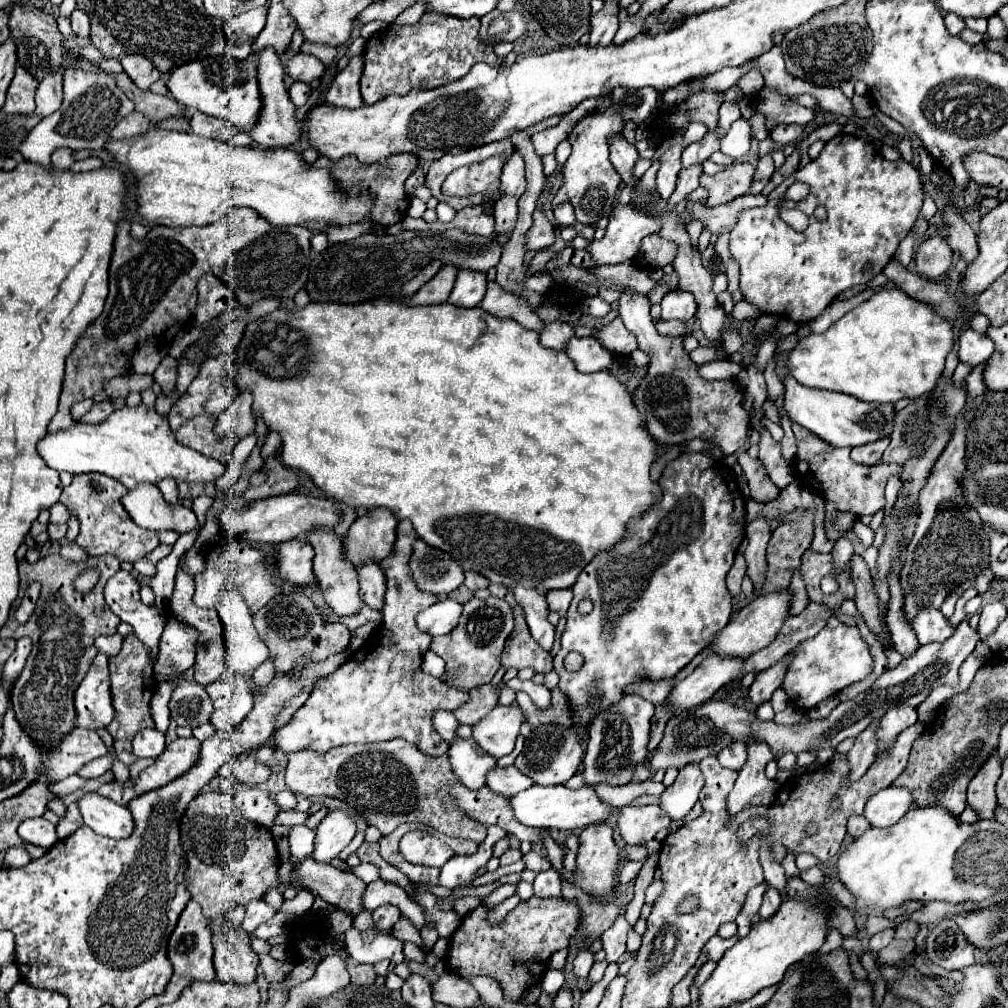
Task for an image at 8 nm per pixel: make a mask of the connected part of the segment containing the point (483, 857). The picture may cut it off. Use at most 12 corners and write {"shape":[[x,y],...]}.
{"shape":[[498,825],[474,855],[454,855],[440,869],[440,885],[472,887],[477,871],[492,857],[496,841],[506,835]]}

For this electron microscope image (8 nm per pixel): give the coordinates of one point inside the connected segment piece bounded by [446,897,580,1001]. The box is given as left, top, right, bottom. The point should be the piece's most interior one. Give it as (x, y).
(515, 953)

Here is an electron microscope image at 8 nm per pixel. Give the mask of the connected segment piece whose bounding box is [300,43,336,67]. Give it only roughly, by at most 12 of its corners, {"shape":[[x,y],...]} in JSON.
{"shape":[[304,43],[300,51],[318,57],[326,67],[334,63],[336,49]]}

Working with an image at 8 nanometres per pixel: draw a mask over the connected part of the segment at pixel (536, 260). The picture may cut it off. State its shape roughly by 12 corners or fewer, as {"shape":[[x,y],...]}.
{"shape":[[544,249],[530,259],[526,273],[544,271],[556,251]]}

